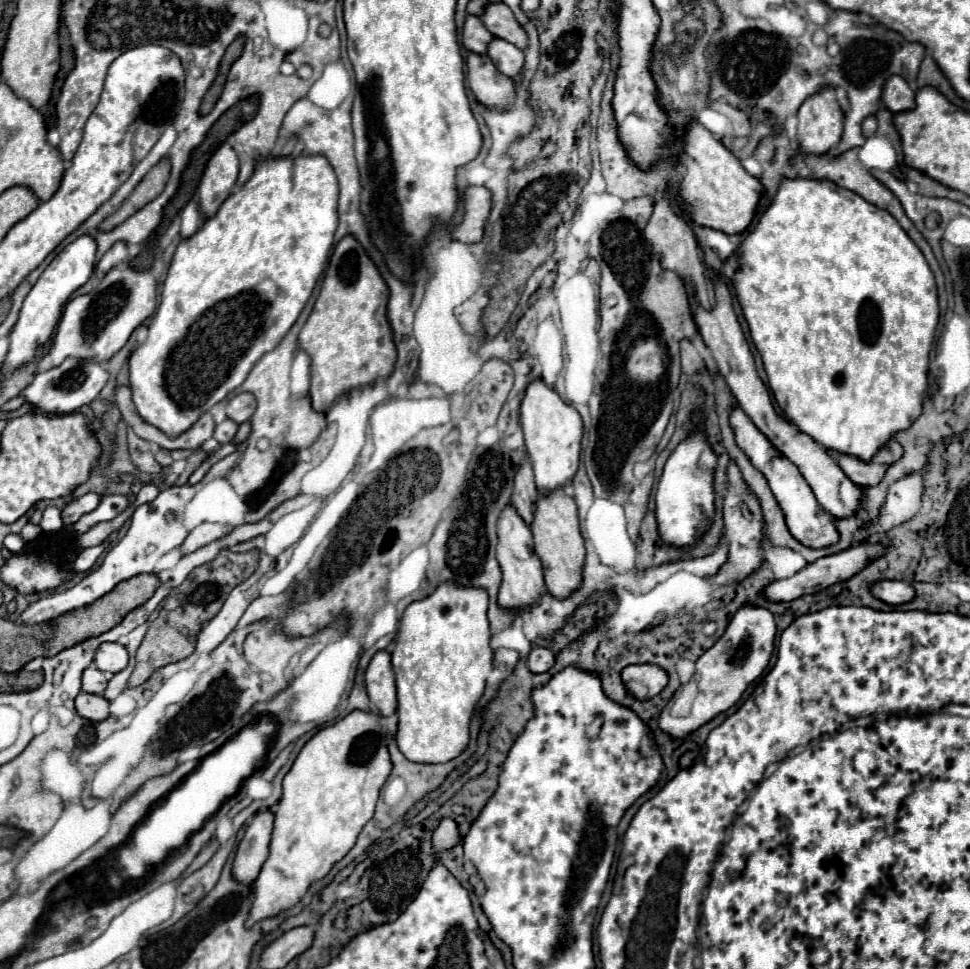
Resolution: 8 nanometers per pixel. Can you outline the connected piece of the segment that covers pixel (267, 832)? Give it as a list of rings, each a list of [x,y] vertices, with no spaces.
[[[259,812],[245,828],[245,836],[237,846],[237,854],[233,860],[233,878],[243,884],[251,886],[263,866],[263,862],[269,856],[269,842],[271,842],[271,830],[273,830],[273,814],[271,812]]]

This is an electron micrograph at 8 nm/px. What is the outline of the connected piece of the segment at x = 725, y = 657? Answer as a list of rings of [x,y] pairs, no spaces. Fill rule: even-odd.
[[[745,606],[741,608],[729,622],[725,634],[715,642],[713,648],[709,648],[695,664],[695,674],[693,682],[697,684],[697,694],[691,702],[691,708],[687,710],[685,716],[679,716],[675,710],[675,702],[683,692],[683,686],[673,694],[669,704],[661,710],[659,716],[659,728],[671,738],[671,740],[681,740],[713,720],[717,714],[729,710],[735,706],[747,686],[757,680],[763,670],[769,664],[769,658],[773,654],[773,644],[775,644],[775,618],[769,610],[765,608],[755,608],[755,606]]]

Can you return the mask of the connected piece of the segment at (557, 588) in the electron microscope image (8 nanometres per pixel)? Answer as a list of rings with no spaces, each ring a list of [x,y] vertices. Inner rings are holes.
[[[563,490],[539,496],[535,518],[531,522],[531,532],[535,540],[535,554],[539,556],[545,570],[547,592],[557,600],[569,598],[575,590],[581,588],[583,566],[585,566],[585,544],[579,530],[575,500],[567,496]]]

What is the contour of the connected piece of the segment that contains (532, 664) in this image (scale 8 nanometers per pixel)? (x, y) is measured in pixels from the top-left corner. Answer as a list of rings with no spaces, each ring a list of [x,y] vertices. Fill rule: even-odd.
[[[537,646],[537,648],[533,648],[533,652],[529,654],[529,670],[531,670],[533,674],[547,672],[547,670],[553,666],[553,660],[555,660],[555,656],[553,656],[551,650]]]

